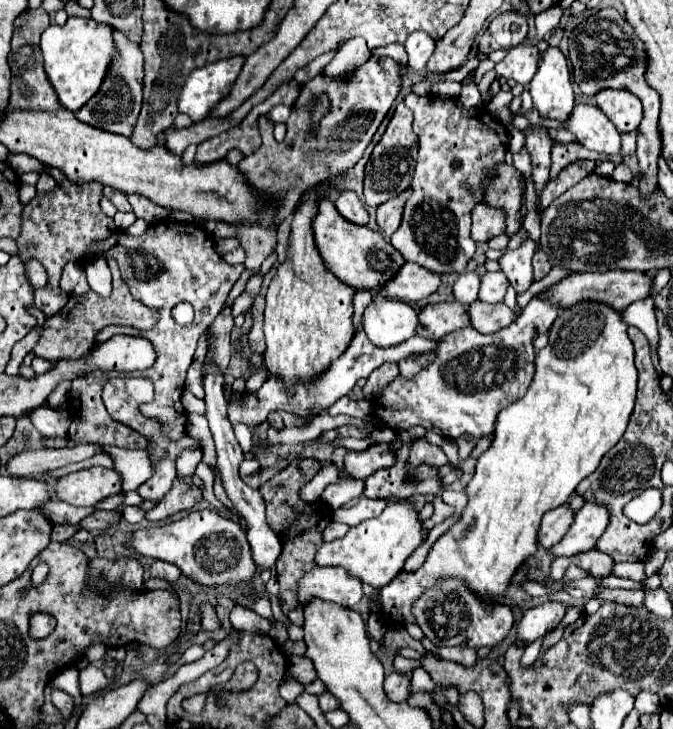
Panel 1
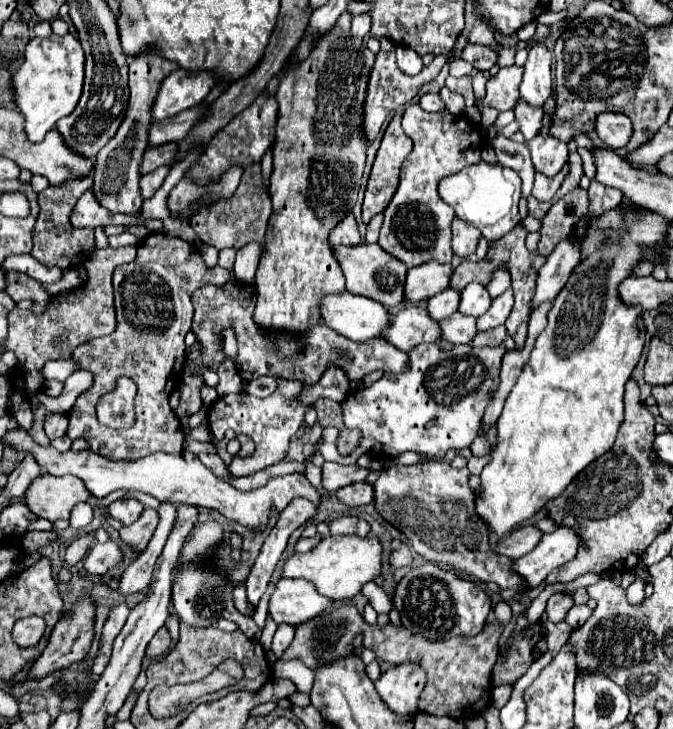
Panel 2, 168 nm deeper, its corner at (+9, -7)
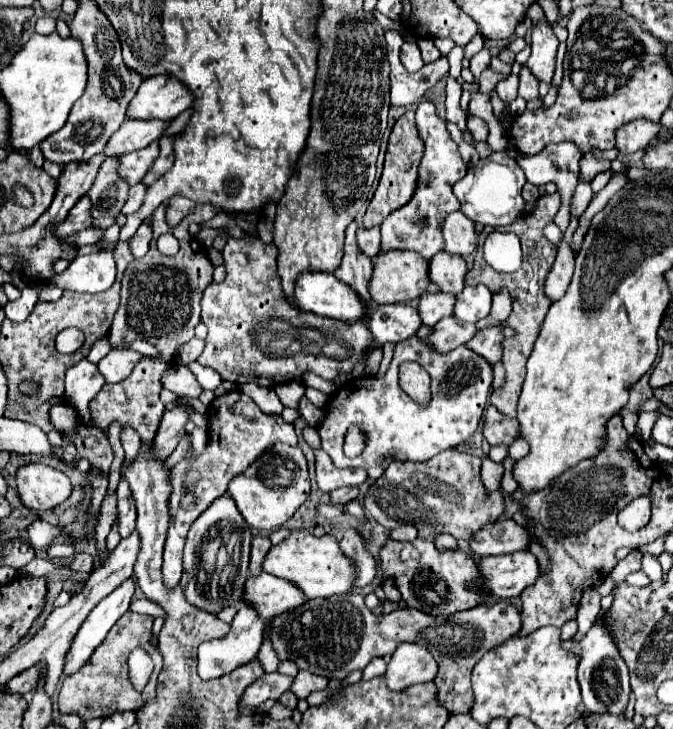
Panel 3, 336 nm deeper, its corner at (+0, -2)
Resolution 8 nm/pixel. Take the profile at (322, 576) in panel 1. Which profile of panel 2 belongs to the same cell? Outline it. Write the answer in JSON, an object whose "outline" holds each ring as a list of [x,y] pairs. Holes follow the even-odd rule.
{"outline":[[[279,579],[275,591],[269,597],[269,617],[281,623],[303,623],[333,607],[331,599],[325,599],[305,579]]]}

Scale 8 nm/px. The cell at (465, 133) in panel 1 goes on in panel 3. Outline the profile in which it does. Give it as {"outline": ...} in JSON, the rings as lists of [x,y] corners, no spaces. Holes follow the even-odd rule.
{"outline":[[[422,100],[416,108],[416,126],[418,134],[424,140],[424,156],[418,168],[418,184],[414,196],[408,204],[388,214],[382,222],[382,250],[414,250],[422,258],[430,260],[436,252],[444,250],[442,224],[450,212],[460,210],[458,198],[452,194],[452,186],[464,178],[466,164],[460,156],[458,144],[446,130],[446,120],[436,114],[436,108],[430,100]]]}

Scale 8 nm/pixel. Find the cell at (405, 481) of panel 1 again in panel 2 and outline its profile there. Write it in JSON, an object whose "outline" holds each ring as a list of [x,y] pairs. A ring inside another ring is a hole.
{"outline":[[[355,483],[355,485],[341,487],[341,489],[337,491],[337,499],[339,499],[341,503],[345,503],[347,507],[367,505],[367,503],[373,501],[373,485]]]}

